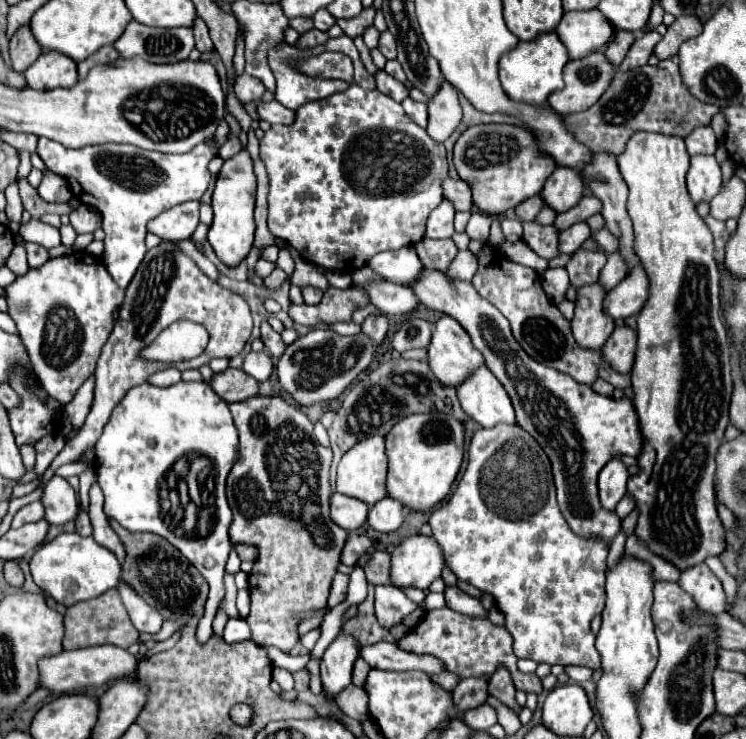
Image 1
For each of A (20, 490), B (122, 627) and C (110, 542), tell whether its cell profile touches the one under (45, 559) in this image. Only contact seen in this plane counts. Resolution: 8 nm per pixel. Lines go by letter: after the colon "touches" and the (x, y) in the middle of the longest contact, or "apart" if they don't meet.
A: apart
B: touches (92, 598)
C: touches (106, 548)

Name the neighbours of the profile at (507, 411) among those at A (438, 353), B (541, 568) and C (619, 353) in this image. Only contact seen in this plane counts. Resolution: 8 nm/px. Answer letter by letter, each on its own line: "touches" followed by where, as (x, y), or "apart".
A: touches (469, 375)
B: touches (497, 423)
C: apart

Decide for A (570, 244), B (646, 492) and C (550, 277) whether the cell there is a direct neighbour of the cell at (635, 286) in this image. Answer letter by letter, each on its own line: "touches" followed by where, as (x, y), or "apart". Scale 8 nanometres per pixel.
A: apart
B: touches (648, 286)
C: apart

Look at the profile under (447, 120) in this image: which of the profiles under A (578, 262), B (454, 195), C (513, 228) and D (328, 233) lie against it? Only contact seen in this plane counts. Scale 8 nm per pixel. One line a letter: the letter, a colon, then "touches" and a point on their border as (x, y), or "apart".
A: apart
B: apart
C: apart
D: touches (432, 138)

